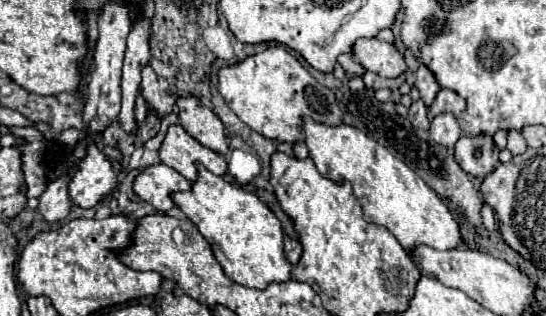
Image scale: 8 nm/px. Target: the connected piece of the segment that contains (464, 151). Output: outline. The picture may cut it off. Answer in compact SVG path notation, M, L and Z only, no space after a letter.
M461 136L455 144L455 160L473 178L485 178L499 164L499 150L489 136Z

